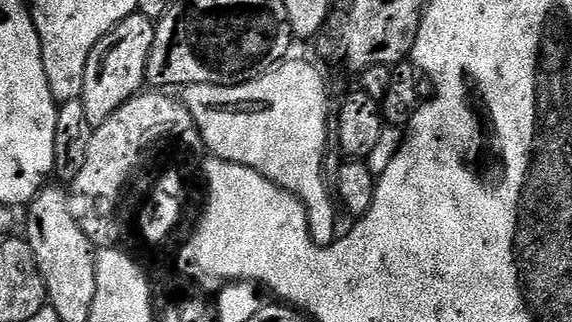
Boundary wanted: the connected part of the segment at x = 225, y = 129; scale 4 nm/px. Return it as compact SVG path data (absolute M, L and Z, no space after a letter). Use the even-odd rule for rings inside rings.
M288 58L244 84L186 85L181 99L201 134L203 148L211 151L208 153L212 157L257 170L299 199L307 212L315 244L327 248L336 240L340 231L335 217L337 204L328 177L323 177L323 159L327 156L327 84L313 65Z

